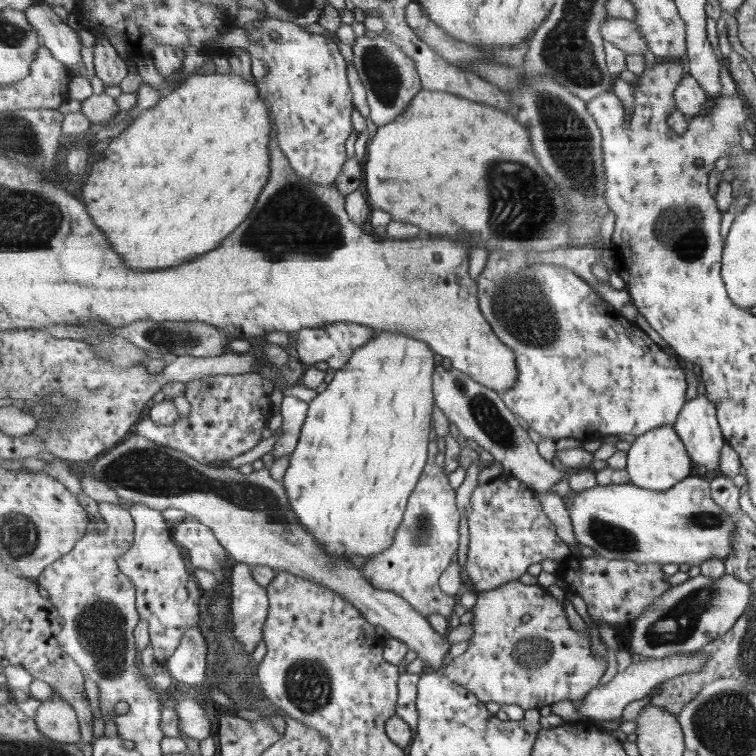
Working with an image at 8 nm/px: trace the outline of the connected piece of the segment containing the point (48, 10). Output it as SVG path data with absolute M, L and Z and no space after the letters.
M43 1L26 8L25 13L41 35L42 43L49 47L53 56L65 64L72 78L79 76L82 62L79 34L67 25L62 11Z

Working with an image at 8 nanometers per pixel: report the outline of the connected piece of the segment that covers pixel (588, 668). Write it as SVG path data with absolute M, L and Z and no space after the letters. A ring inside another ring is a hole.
M515 580L495 590L478 592L477 604L468 611L466 617L474 631L467 640L468 649L450 660L443 673L452 682L467 687L484 703L517 704L525 712L543 706L551 707L561 701L581 700L599 686L607 670L607 658L591 648L587 633L571 629L569 618L565 614L567 612L563 603L558 602L545 587L538 584L527 585ZM527 614L531 618L523 623L521 618Z

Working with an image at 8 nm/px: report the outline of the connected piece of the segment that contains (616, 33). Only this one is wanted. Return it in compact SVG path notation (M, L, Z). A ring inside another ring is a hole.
M609 16L602 22L601 34L606 41L616 44L626 54L644 56L650 50L640 26L632 20Z

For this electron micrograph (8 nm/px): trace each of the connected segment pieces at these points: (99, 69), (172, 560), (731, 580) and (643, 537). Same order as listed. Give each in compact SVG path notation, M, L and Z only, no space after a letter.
M101 33L95 35L94 47L95 76L99 77L106 86L119 86L129 74L129 67L111 45L109 39Z
M140 502L127 504L136 522L136 536L133 547L121 558L121 570L136 583L137 608L140 618L149 623L154 658L159 664L168 659L179 648L184 634L197 626L201 620L201 598L205 598L205 589L194 576L193 570L187 570L181 550L171 540L161 510L155 510Z
M729 573L721 578L711 578L703 574L691 577L672 586L636 620L636 627L630 638L630 650L639 656L653 658L700 651L735 626L735 622L751 606L753 595L749 583Z
M695 473L673 486L673 489L665 491L647 490L632 483L617 484L617 486L595 485L593 488L578 492L568 509L577 541L607 559L632 560L638 564L675 563L692 566L701 565L711 558L727 560L731 554L735 554L735 543L733 543L735 521L714 501L709 480Z

